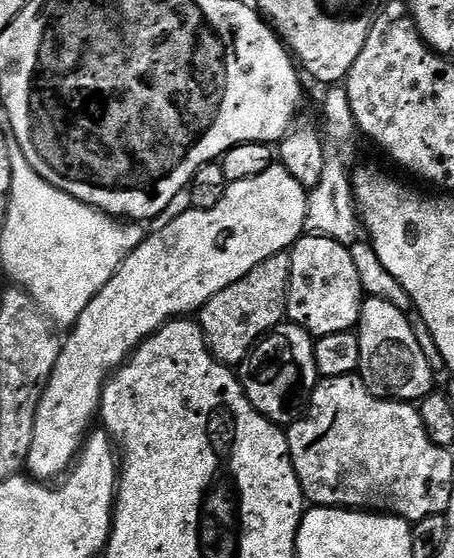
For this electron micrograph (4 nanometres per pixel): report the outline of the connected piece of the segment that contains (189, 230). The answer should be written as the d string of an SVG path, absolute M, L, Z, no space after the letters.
M275 163L263 171L263 175L255 175L255 179L232 182L215 207L191 208L179 215L179 219L171 219L167 227L153 229L141 245L127 255L103 291L99 291L99 295L87 303L87 311L83 311L76 325L72 326L70 333L73 334L64 338L55 371L51 371L51 379L43 391L39 411L35 415L35 439L31 439L28 472L37 479L57 479L68 474L87 440L91 429L89 424L98 416L105 382L158 329L174 319L196 314L210 299L219 295L219 291L243 279L243 275L247 275L259 263L271 259L271 255L276 253L292 250L305 233L308 202L307 190L295 183L295 179L291 179L280 163Z

